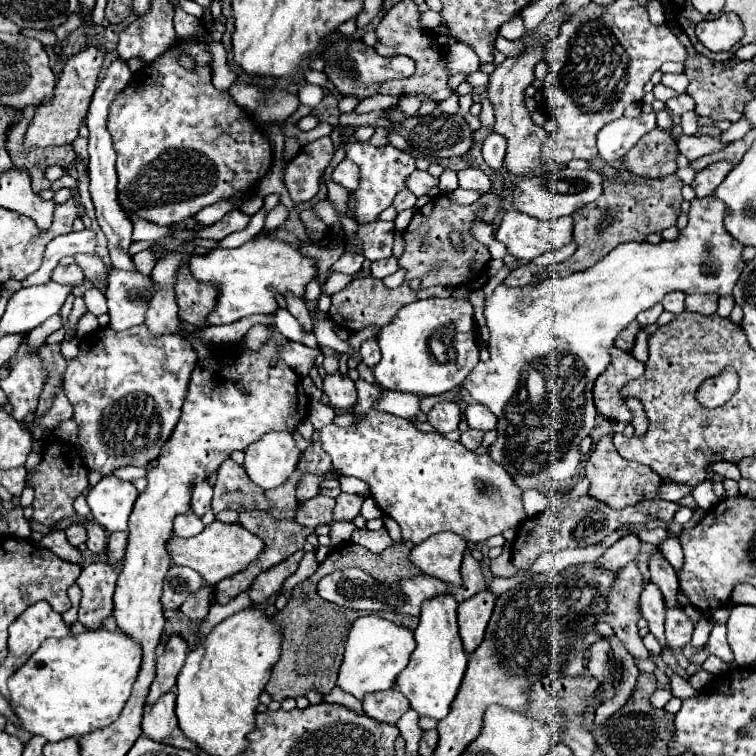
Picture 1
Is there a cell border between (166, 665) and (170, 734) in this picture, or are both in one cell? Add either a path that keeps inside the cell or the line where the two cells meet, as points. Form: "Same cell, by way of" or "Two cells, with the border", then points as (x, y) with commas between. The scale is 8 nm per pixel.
Two cells, with the border (146, 705), (154, 704), (161, 696), (163, 696), (163, 694), (175, 690)

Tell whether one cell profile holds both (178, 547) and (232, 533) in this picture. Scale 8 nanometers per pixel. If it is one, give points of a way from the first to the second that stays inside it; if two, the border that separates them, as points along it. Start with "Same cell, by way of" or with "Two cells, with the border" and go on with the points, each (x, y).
Same cell, by way of (205, 547)

